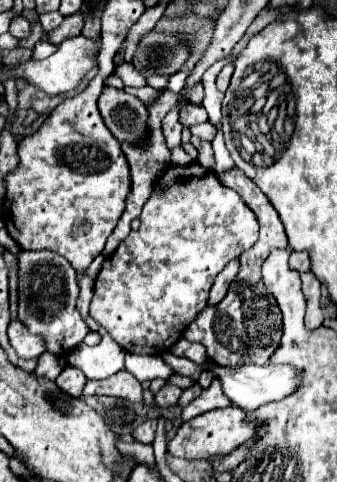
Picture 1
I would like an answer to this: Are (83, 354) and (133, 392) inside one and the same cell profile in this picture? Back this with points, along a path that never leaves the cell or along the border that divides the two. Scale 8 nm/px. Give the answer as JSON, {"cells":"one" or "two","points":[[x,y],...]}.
{"cells":"two","points":[[87,380],[107,379],[108,377],[111,377],[112,375],[119,373],[122,369],[125,368]]}

